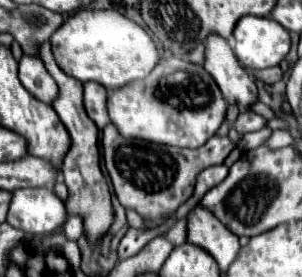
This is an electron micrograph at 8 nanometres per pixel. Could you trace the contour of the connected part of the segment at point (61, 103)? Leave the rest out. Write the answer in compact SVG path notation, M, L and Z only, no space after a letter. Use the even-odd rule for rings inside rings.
M44 41L42 45L38 45L38 57L42 59L44 67L52 73L56 85L58 85L58 97L52 101L54 111L58 113L60 121L64 123L64 127L70 133L72 145L70 151L66 153L64 161L62 161L62 175L64 181L68 185L70 197L66 201L66 209L68 213L78 213L84 217L84 231L88 233L90 241L96 241L98 237L102 237L106 233L106 229L112 223L114 211L112 211L112 203L110 203L110 191L108 191L108 183L100 171L100 151L98 151L98 127L94 125L94 121L86 115L84 105L82 105L82 83L78 79L68 77L58 63L54 61L52 55L52 45L50 41Z

